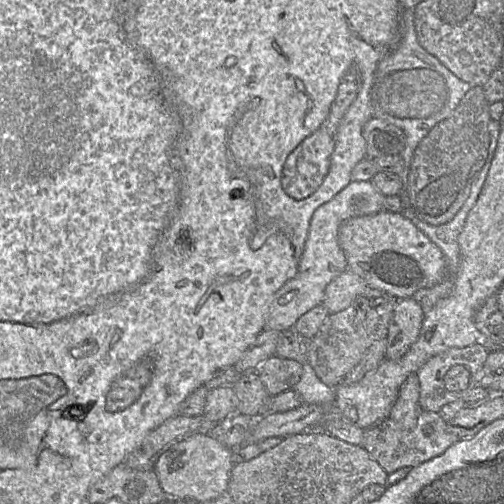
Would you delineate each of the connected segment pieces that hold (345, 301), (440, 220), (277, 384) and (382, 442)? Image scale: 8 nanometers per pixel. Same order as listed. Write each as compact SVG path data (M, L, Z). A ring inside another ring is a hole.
M347 269L327 285L322 305L329 314L340 312L348 308L367 288L361 277Z
M473 86L454 112L434 126L414 150L408 174L408 194L415 215L439 226L451 221L470 194L489 150L489 105L483 86Z
M273 355L258 368L257 373L270 396L293 389L299 382L303 365L293 359Z
M416 373L410 374L400 387L389 415L363 430L362 447L387 475L404 467L416 467L446 451L458 441L438 412L423 410L419 405L420 383Z

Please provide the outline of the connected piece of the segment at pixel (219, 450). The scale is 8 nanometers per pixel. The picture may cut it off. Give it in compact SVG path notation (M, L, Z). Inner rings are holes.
M194 434L163 452L154 466L159 483L168 498L193 499L198 503L216 499L228 487L234 467L234 451L209 434Z

